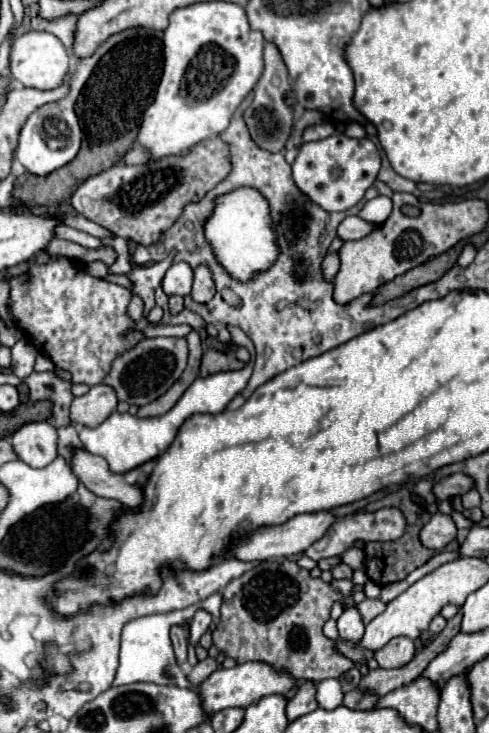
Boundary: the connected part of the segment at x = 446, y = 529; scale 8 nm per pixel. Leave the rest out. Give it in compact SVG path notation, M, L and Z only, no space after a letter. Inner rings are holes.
M436 513L420 531L420 543L428 549L444 549L456 539L456 525L450 515Z

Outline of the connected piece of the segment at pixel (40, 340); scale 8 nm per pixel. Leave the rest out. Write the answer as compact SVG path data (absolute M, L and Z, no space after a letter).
M52 255L50 263L32 265L26 275L12 277L10 287L10 305L14 317L24 327L30 341L40 349L40 353L46 353L58 369L72 373L72 383L86 383L90 387L102 383L112 361L142 339L138 331L128 333L128 329L134 325L134 321L126 315L126 307L132 299L130 289L96 279L88 275L80 263L68 263L66 257Z

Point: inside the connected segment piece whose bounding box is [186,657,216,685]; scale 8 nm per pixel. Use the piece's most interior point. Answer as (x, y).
(198, 673)

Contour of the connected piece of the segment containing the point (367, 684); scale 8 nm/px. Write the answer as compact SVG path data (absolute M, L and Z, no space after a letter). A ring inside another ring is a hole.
M460 613L452 619L448 619L448 625L444 627L444 631L440 635L436 635L436 639L428 647L424 647L420 653L416 653L408 665L398 667L398 669L368 671L368 675L364 675L362 681L358 683L358 689L372 689L372 695L382 697L384 693L390 693L392 689L412 683L426 669L430 659L434 659L456 633L460 633Z

